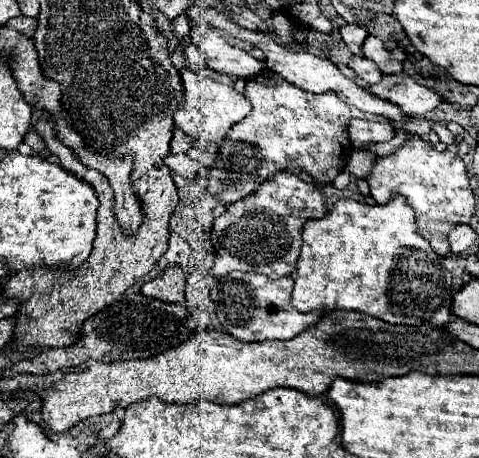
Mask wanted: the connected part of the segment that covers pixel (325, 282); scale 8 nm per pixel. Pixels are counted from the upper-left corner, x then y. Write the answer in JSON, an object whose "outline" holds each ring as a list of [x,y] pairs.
{"outline":[[[394,197],[390,203],[386,205],[366,205],[366,203],[358,203],[352,199],[340,199],[322,219],[312,219],[306,221],[304,229],[302,229],[302,251],[300,251],[300,259],[298,259],[298,271],[294,273],[294,293],[292,293],[292,305],[300,311],[300,313],[308,313],[308,311],[316,311],[316,309],[344,309],[344,311],[358,311],[358,313],[366,313],[372,315],[376,319],[382,319],[386,323],[400,323],[400,325],[448,325],[452,321],[452,313],[450,313],[450,305],[452,305],[452,275],[442,267],[442,259],[440,255],[436,255],[430,247],[430,243],[418,233],[418,225],[414,219],[414,211],[408,205],[408,201],[404,197]]]}

